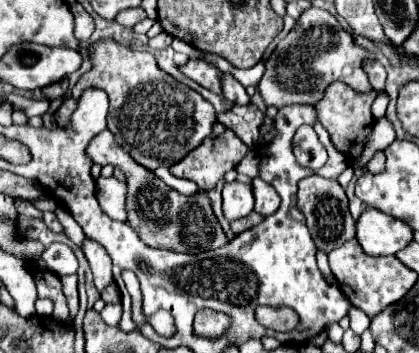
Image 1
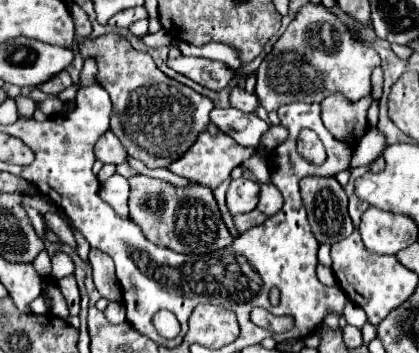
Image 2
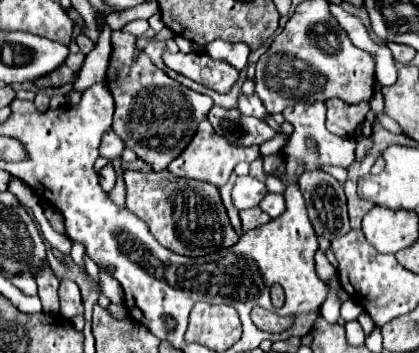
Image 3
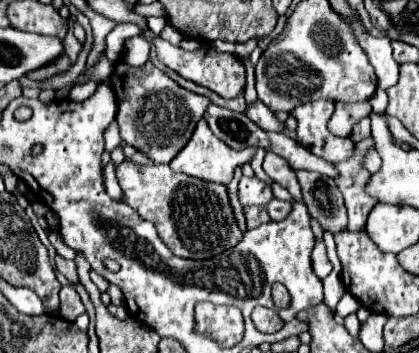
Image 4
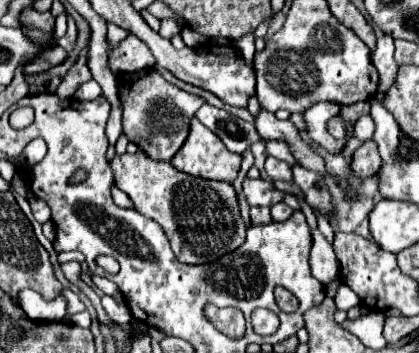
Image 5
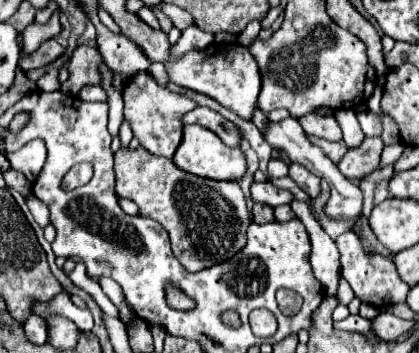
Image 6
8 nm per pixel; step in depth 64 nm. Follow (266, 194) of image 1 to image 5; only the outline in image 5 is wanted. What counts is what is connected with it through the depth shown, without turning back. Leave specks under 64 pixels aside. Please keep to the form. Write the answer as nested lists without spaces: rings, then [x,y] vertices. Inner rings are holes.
[[[278,202],[278,204],[274,204],[272,208],[270,208],[270,212],[272,212],[272,220],[274,222],[284,222],[284,220],[288,220],[290,216],[292,216],[292,208],[290,206],[286,206],[284,202]]]

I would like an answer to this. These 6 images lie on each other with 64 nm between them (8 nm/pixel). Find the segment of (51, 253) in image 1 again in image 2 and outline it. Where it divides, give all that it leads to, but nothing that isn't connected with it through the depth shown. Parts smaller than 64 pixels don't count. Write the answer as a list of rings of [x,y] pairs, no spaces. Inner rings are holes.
[[[62,250],[54,252],[50,256],[50,262],[52,262],[52,278],[60,280],[60,278],[64,278],[68,274],[74,274],[74,262],[66,252],[62,252]]]

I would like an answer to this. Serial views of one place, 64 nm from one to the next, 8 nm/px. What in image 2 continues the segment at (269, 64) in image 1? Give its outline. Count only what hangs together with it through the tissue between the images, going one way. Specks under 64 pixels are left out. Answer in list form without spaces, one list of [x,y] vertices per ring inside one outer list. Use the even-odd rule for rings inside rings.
[[[306,4],[278,38],[272,52],[262,60],[256,72],[256,96],[268,112],[292,102],[322,102],[332,92],[342,92],[350,100],[360,100],[370,94],[370,72],[378,64],[378,52],[354,40],[332,12],[322,4]]]

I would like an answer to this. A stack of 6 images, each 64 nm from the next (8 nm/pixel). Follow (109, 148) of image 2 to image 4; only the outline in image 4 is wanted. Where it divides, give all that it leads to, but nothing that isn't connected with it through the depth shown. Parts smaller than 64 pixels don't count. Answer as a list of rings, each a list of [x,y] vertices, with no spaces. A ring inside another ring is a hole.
[[[112,122],[110,126],[108,126],[108,130],[104,132],[104,140],[106,140],[106,144],[104,144],[104,148],[118,148],[120,144],[122,144],[122,140],[120,140],[120,134],[118,134],[118,128],[116,128],[116,122]]]

